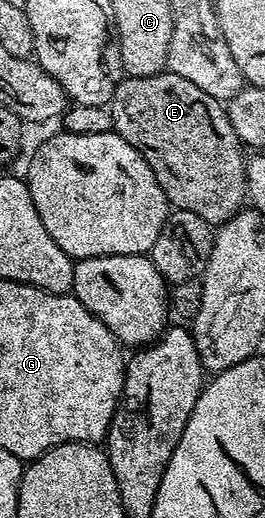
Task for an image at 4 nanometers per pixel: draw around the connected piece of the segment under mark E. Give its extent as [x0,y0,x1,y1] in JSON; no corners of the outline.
[108,72,247,228]

